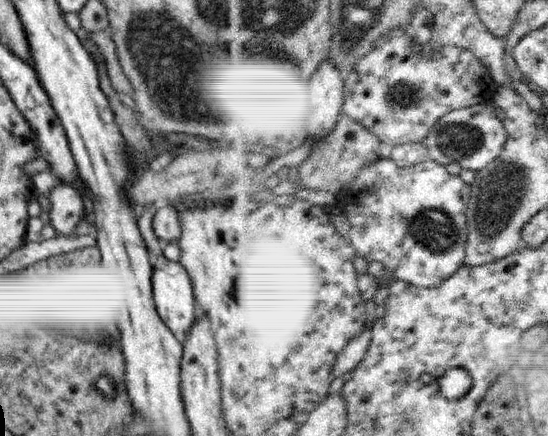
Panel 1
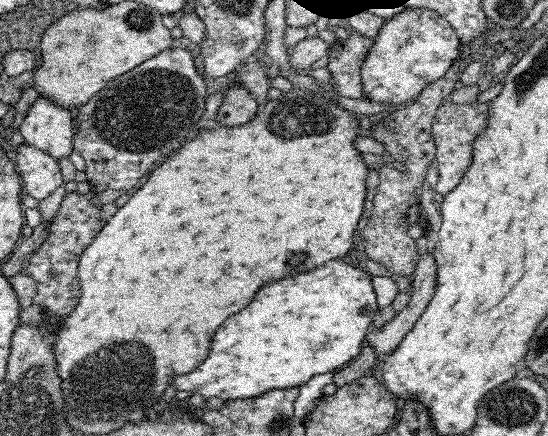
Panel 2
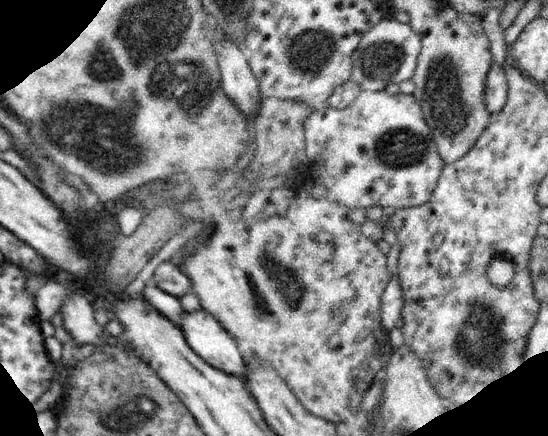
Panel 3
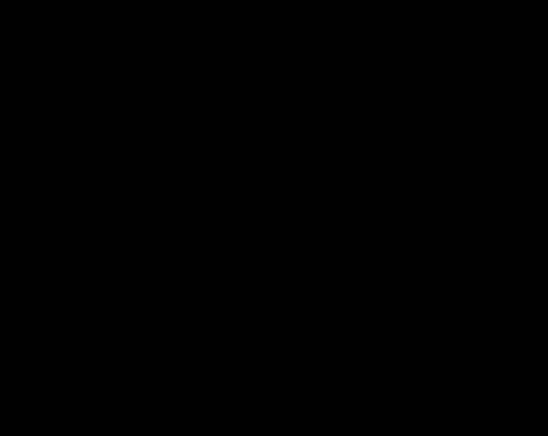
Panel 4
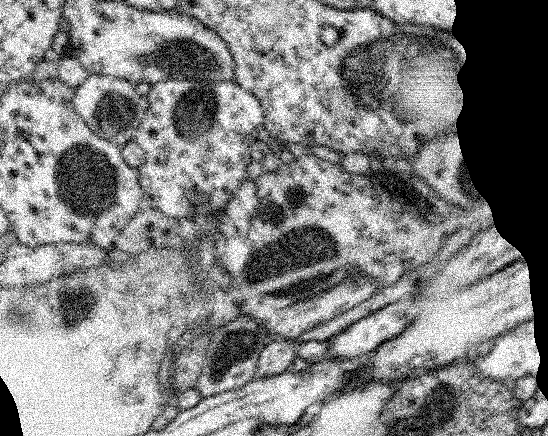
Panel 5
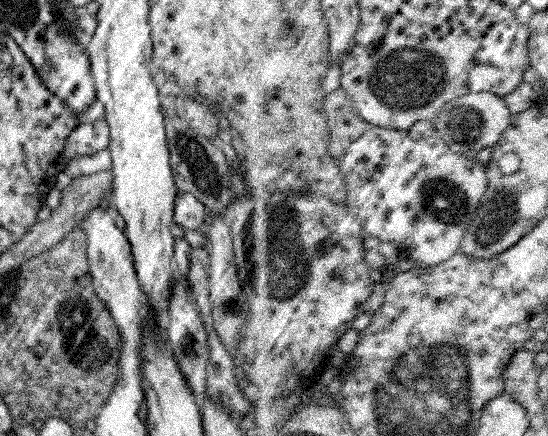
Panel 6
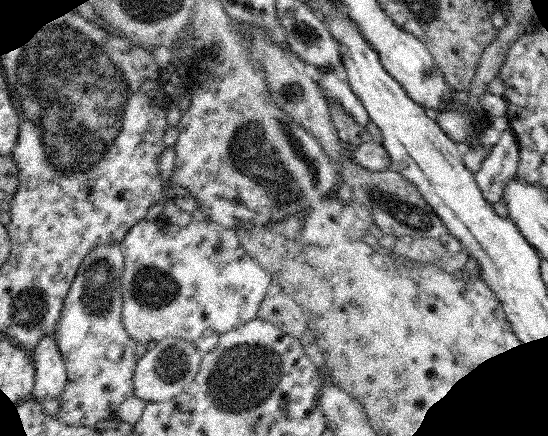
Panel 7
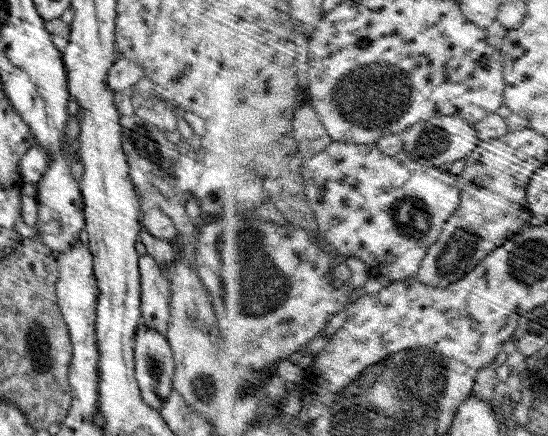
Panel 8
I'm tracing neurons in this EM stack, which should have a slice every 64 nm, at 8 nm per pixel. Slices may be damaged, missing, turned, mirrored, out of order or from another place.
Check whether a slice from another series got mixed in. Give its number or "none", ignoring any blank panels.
2

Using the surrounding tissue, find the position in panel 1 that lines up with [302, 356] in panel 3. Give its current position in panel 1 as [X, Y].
[244, 359]

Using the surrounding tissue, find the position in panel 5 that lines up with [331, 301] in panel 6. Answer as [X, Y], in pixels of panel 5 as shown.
[323, 194]

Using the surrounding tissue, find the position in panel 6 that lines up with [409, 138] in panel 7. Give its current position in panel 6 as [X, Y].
[147, 212]

